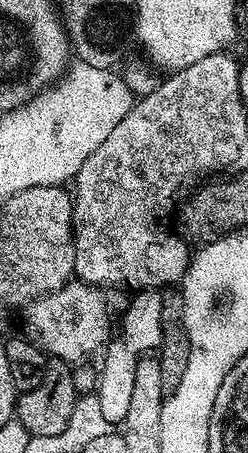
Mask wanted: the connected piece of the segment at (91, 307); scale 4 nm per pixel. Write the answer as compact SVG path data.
M78 279L62 285L57 291L39 297L22 310L23 329L28 341L38 345L52 358L68 363L79 363L83 353L97 354L113 337L111 309L107 297L94 284Z

